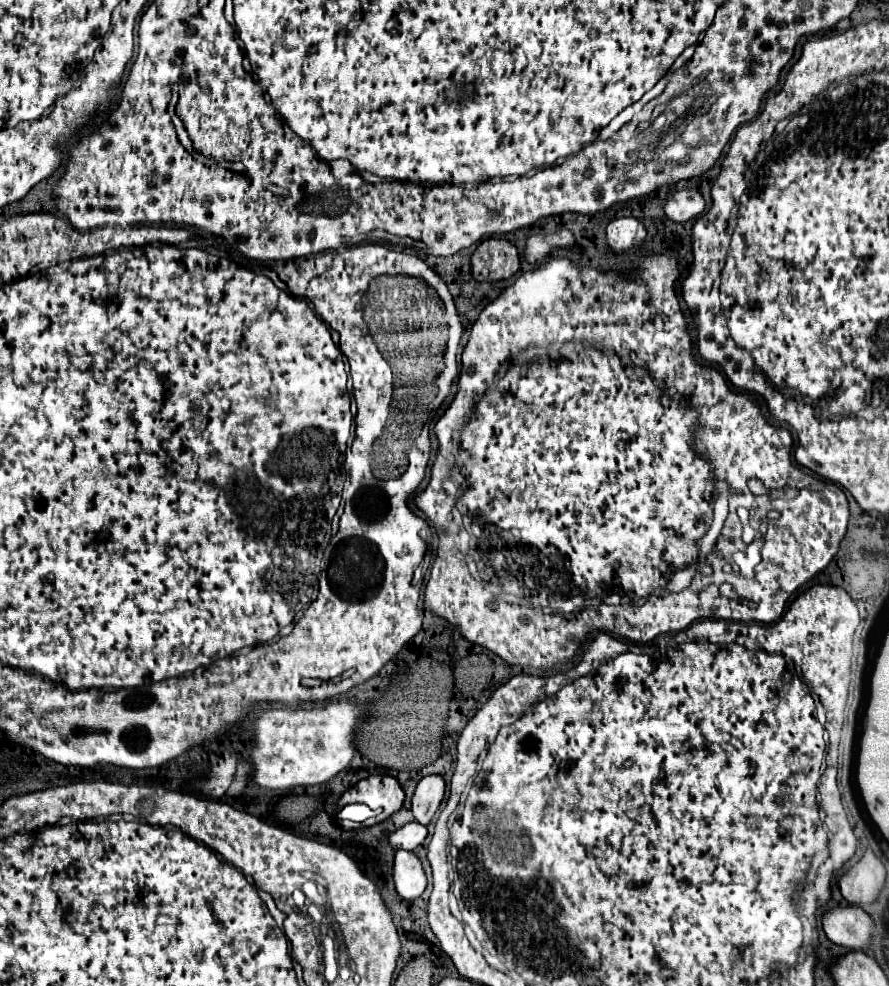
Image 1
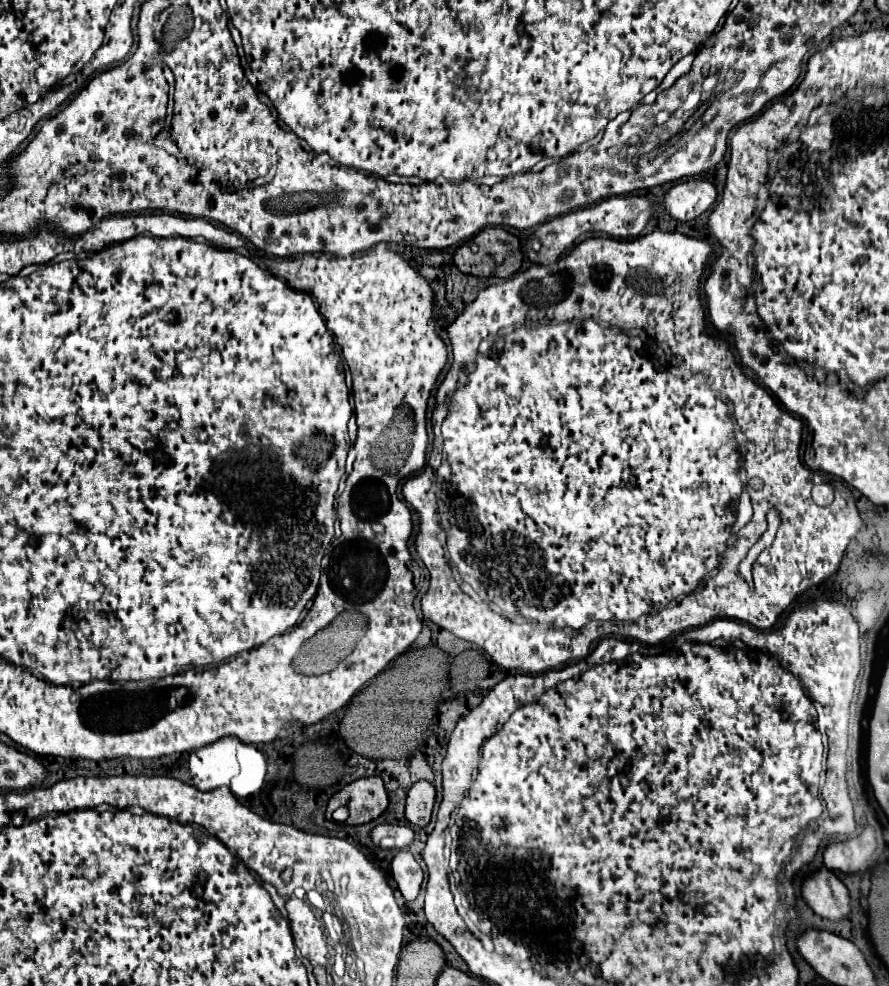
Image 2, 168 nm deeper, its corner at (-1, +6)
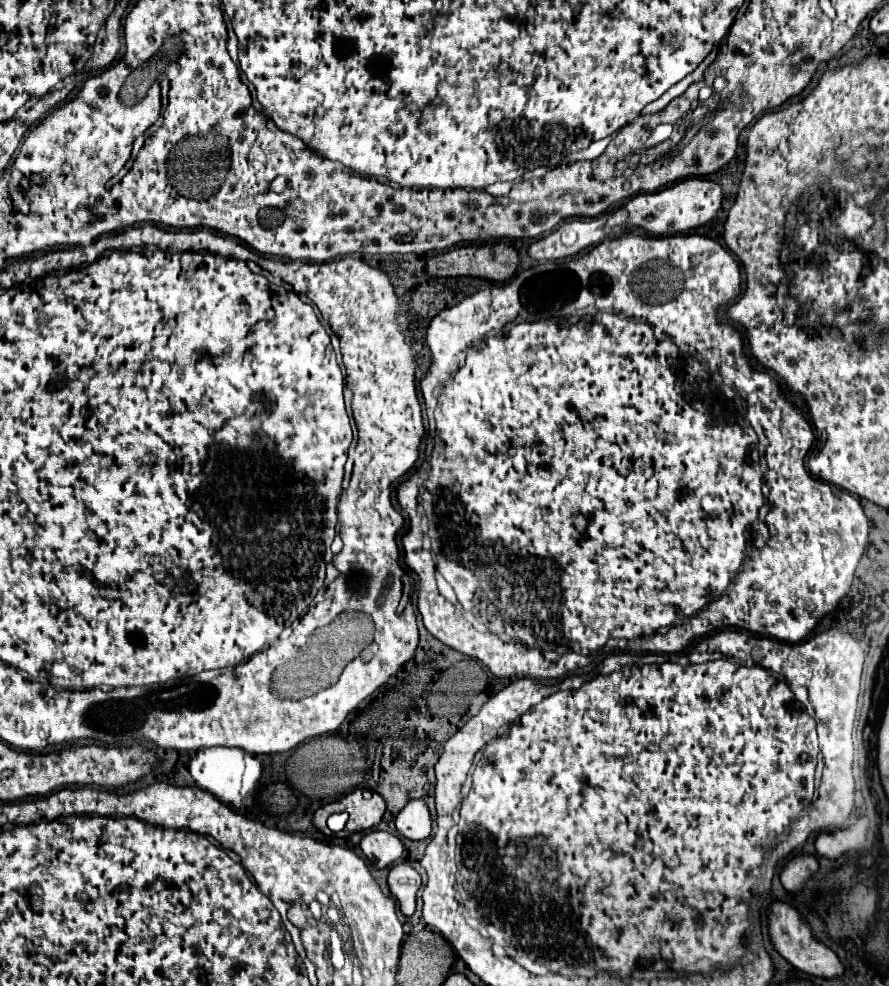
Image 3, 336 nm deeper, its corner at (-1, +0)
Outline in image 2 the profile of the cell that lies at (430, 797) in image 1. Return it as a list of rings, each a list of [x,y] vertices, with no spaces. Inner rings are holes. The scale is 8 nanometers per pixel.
[[[418,781],[418,783],[412,785],[412,789],[408,791],[406,811],[404,811],[404,815],[406,815],[410,825],[426,827],[430,823],[434,797],[436,797],[436,789],[434,789],[432,783]]]

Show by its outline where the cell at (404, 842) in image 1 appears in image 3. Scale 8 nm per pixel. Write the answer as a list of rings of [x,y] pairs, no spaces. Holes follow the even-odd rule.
[[[372,831],[362,837],[360,849],[380,869],[398,861],[404,851],[404,841],[388,831]]]

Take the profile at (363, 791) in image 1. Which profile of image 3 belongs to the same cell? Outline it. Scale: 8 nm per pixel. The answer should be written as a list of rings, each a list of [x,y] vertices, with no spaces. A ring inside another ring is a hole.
[[[356,789],[356,791],[348,793],[346,797],[318,809],[314,815],[314,825],[322,833],[326,833],[326,819],[338,811],[348,811],[350,819],[356,823],[356,829],[364,831],[364,829],[370,829],[370,827],[380,823],[382,815],[386,811],[386,801],[376,791]]]

